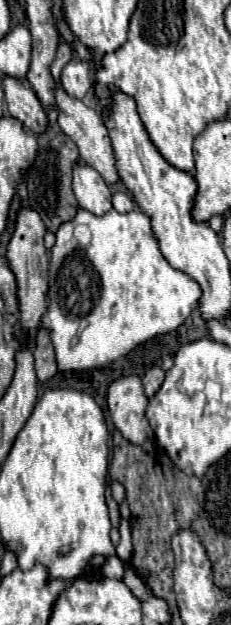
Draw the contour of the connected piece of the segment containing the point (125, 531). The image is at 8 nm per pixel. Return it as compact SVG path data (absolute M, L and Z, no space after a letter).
M121 519L119 524L120 540L117 544L117 556L123 560L123 562L129 562L131 560L131 524L129 520Z

